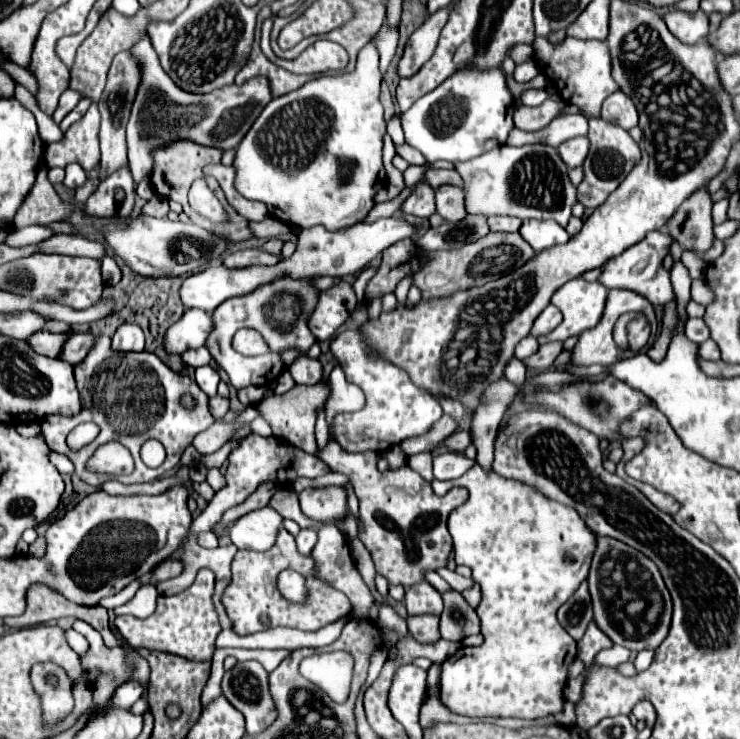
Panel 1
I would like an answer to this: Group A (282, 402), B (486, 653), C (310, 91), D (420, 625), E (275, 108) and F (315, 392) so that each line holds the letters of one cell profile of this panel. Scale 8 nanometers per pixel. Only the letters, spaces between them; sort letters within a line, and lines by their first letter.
A F
B
C E
D

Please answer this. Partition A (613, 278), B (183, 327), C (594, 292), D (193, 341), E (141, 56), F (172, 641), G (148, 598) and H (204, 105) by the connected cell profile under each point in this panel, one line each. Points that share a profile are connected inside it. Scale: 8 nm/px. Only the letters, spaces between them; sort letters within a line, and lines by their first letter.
A
B D
C
E H
F
G

